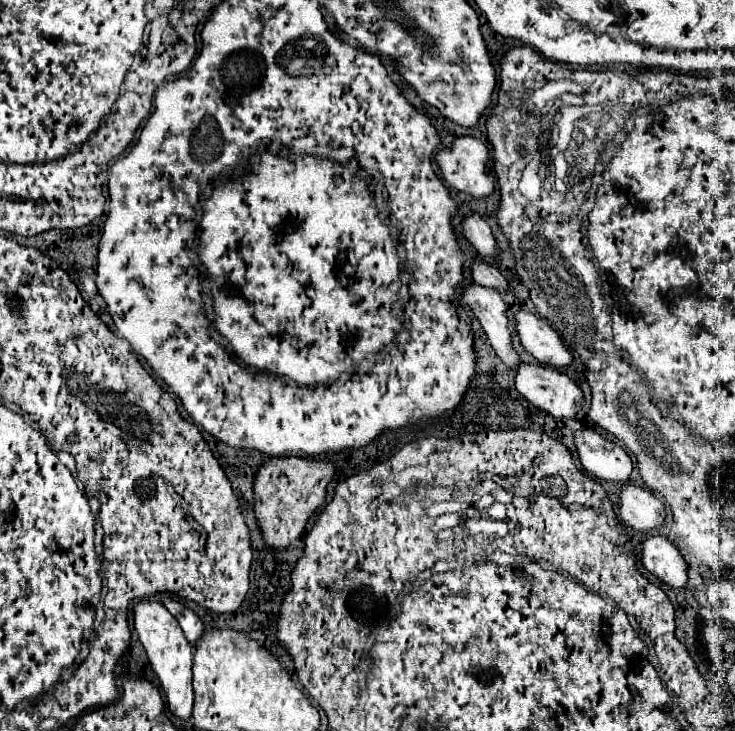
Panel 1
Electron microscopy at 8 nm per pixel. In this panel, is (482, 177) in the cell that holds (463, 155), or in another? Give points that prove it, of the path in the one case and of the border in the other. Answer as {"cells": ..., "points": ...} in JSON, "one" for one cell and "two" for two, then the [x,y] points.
{"cells":"one","points":[[481,177]]}

